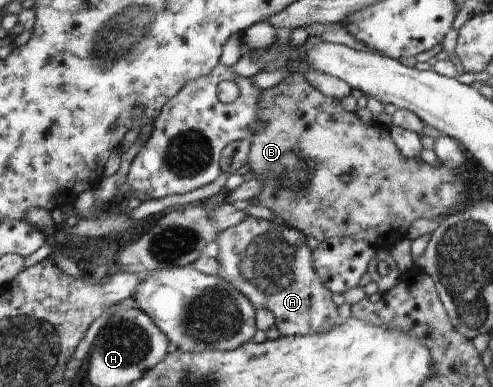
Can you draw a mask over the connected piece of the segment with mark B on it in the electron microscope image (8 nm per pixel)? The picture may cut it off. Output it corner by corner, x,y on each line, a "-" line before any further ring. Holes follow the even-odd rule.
291,72
288,76
284,77
284,80
280,80
276,86
272,86
272,88
266,89
262,91
261,94
261,102
260,102
260,126
257,127
256,134
252,135
250,138
250,154
248,154
248,166
250,167
250,172
252,172
253,178
256,180
262,181
262,190
261,194
257,196
256,203
260,206
264,206
269,210
272,210
276,216
279,216
284,220
284,224
294,227
298,229
300,232
304,233
305,236
314,236
318,241
322,242
328,239
338,238
338,237
350,237
350,238
357,238
360,240
364,240
364,242
368,242
370,246
373,246
375,249
385,249
390,250
392,247
396,246
397,243
400,243
402,238
406,236
406,232
408,232
408,226
416,220
416,218
428,218
428,220
438,221
442,218
442,214
448,214
450,212
450,208
460,200
460,192
464,190
464,182
458,178
458,174
454,174
454,172
462,172
462,170
454,170
454,168
446,168
446,164
442,164
440,160
439,165
431,166
430,164
422,161
418,158
409,158
404,155
404,153
397,147
397,143
393,140
392,134
388,131
388,127
384,126
383,124
378,124
376,122
372,122
368,125
362,124
360,122
360,118
356,116
354,112
346,111
342,108
342,104
340,104
339,100
336,98
330,98
330,96
324,96
320,94
316,88
312,88
310,83
306,80
305,75
300,74
299,72
-
342,174
347,174
350,176
350,180
348,182
342,181

